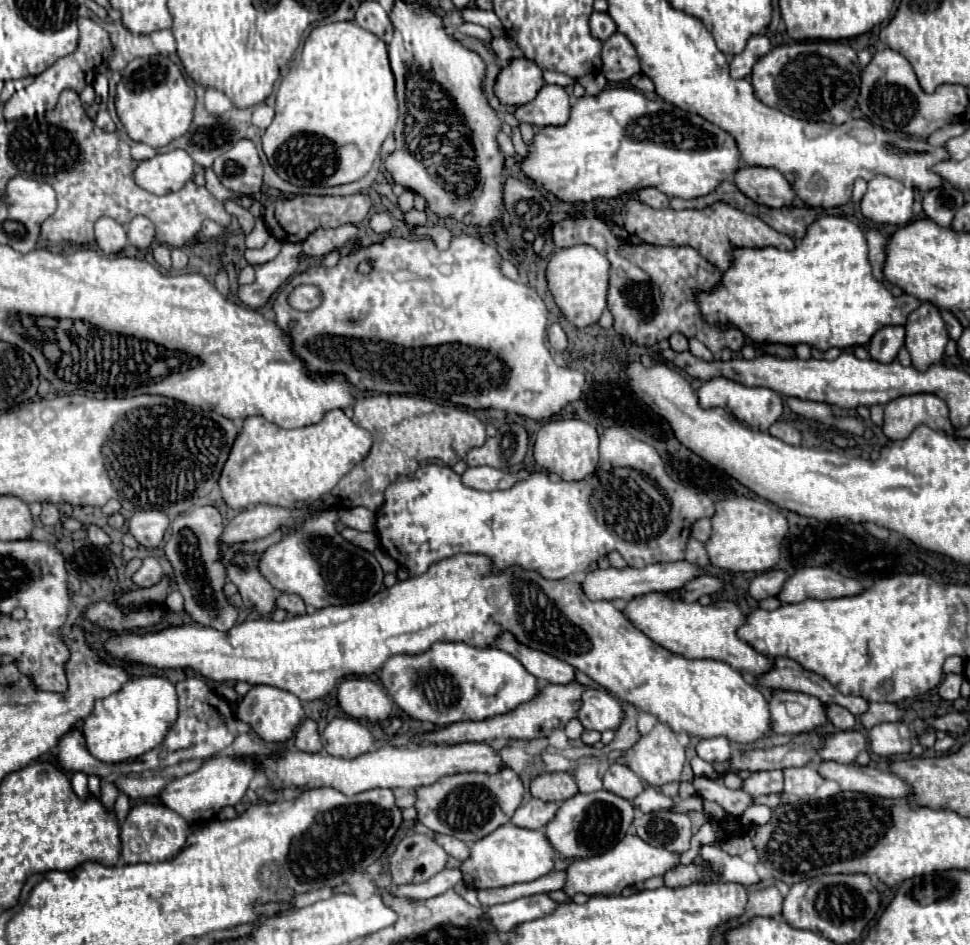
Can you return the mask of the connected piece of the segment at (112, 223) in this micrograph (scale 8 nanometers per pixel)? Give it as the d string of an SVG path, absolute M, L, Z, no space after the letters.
M101 217L95 223L95 239L105 255L117 255L127 245L127 233L121 223L109 217Z

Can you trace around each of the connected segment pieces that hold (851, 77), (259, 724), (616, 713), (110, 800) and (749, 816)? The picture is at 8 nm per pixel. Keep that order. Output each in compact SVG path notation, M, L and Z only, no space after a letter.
M807 41L773 47L753 67L751 83L755 95L769 107L795 115L795 119L811 119L823 123L845 123L857 105L861 67L857 53L837 41Z
M271 685L251 687L251 691L239 701L235 715L239 721L247 723L263 741L273 741L273 743L287 741L293 735L293 731L299 727L299 723L305 719L305 711L299 697Z
M589 689L583 693L583 705L579 709L579 721L585 729L617 731L625 717L623 705L617 697L605 689Z
M105 783L105 785L103 785L103 791L101 791L101 803L107 807L107 811L111 811L111 807L115 805L117 795L119 795L119 791L117 791L115 785L111 785L111 783Z
M751 805L745 809L739 821L745 821L747 825L765 825L771 819L771 809L765 805Z

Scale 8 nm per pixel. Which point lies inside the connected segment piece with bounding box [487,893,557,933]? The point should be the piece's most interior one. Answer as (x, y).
(504, 917)

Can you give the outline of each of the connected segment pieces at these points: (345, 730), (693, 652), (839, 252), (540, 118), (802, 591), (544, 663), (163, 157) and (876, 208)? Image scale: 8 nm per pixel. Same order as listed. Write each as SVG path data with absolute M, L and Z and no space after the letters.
M333 719L323 731L325 751L333 757L355 759L373 749L373 735L357 719Z
M653 591L631 599L621 611L649 639L655 639L655 643L659 643L661 647L681 653L687 659L723 659L723 663L731 663L731 667L743 673L751 673L755 677L773 667L769 657L757 653L751 645L737 637L735 631L745 623L745 615L733 601L701 605L699 601L687 603L683 599L673 599L669 591Z
M819 217L807 229L801 245L791 251L781 251L777 247L735 247L731 255L731 267L723 271L723 287L719 287L719 291L711 291L711 295L699 295L699 311L703 311L703 319L707 319L707 323L735 323L735 327L739 327L739 331L755 344L767 341L797 347L805 343L819 351L867 345L877 329L883 325L903 325L907 321L909 307L915 311L921 303L909 295L895 299L887 287L873 277L863 231L845 217Z
M543 85L537 97L515 109L519 123L531 123L535 127L563 125L569 119L569 95L561 85Z
M805 567L787 579L779 597L783 603L799 603L805 599L853 597L861 591L865 591L861 581L843 577L829 567Z
M501 633L495 639L495 647L503 647L503 651L511 651L515 659L527 667L537 679L549 681L549 683L571 683L575 679L575 669L569 663L563 663L561 659L555 659L553 655L547 655L543 651L535 651L531 647L523 647L511 633Z
M175 149L141 161L135 171L135 181L139 187L155 195L165 195L171 191L179 191L193 177L193 173L193 159L185 151Z
M875 175L869 181L869 189L861 199L861 213L873 223L907 225L913 217L913 189L899 179L887 175Z

